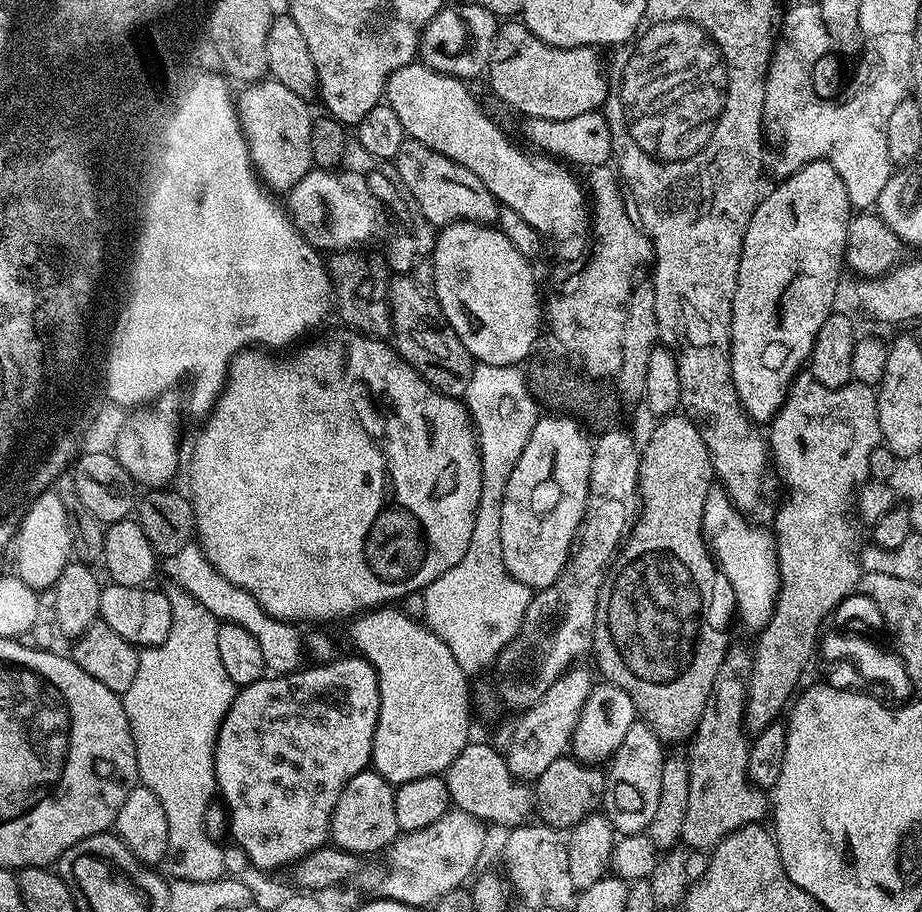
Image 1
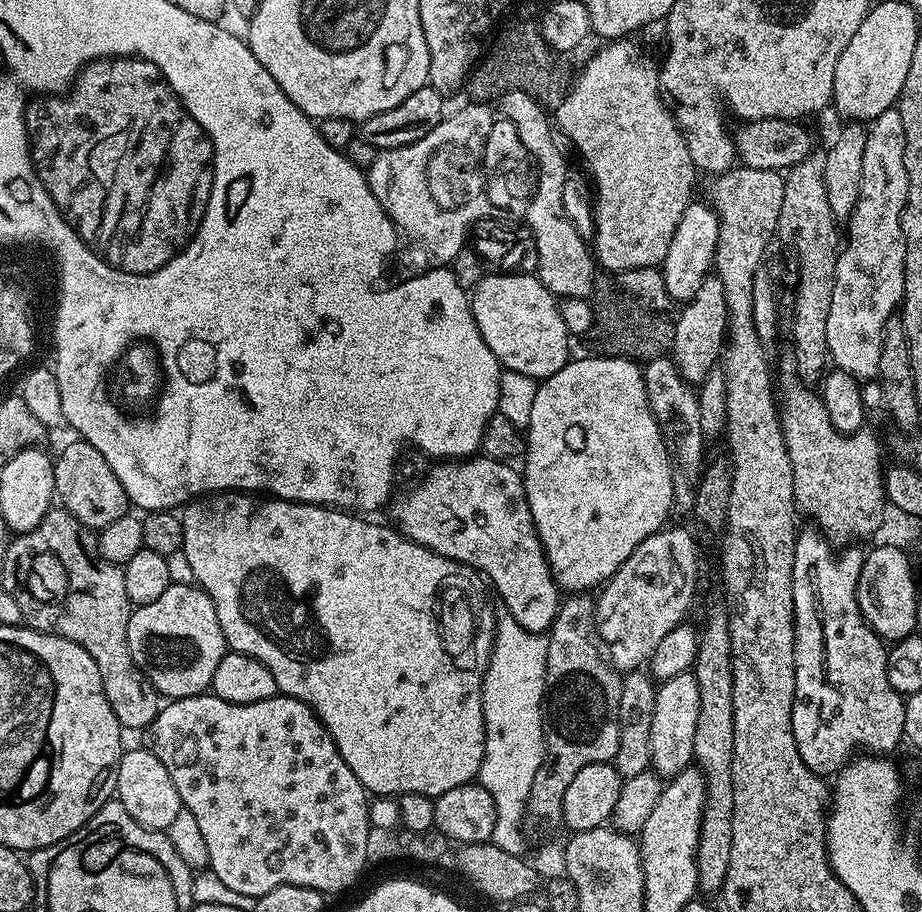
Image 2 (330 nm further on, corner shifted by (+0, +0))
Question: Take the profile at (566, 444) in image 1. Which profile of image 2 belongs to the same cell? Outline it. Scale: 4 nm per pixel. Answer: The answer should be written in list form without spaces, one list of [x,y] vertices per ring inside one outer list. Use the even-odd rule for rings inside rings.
[[[600,354],[600,356],[584,356],[581,360],[572,358],[566,366],[562,366],[562,370],[558,370],[558,374],[554,374],[548,380],[539,381],[534,394],[534,410],[530,414],[530,422],[526,429],[526,455],[523,457],[523,464],[524,489],[540,545],[544,547],[544,556],[548,559],[548,565],[557,585],[568,594],[584,594],[592,590],[588,588],[599,589],[619,570],[622,562],[626,562],[626,558],[634,554],[634,550],[647,536],[653,536],[669,523],[668,515],[674,512],[676,502],[674,461],[668,455],[664,435],[658,426],[656,415],[650,408],[643,367],[637,361],[627,360],[625,357]]]

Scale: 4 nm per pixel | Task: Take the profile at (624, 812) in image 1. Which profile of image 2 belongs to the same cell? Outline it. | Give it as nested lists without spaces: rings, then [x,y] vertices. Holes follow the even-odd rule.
[[[691,671],[676,674],[656,689],[656,701],[650,722],[650,768],[661,778],[677,776],[693,763],[694,730],[698,726],[700,691]]]

